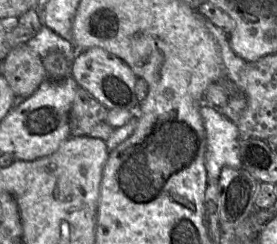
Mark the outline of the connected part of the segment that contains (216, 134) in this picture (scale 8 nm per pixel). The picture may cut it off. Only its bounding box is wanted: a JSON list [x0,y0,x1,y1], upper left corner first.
[200,105,242,183]

